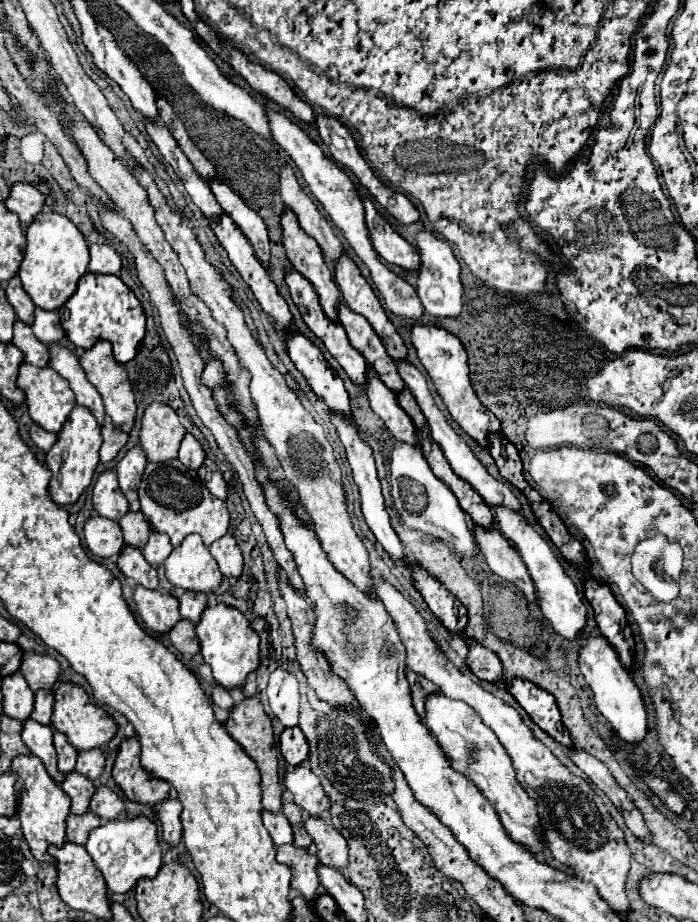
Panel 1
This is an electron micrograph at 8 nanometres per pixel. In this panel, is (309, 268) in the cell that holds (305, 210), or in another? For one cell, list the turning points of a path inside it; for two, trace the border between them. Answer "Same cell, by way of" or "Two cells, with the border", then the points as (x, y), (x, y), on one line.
Two cells, with the border (285, 209), (290, 209), (296, 215), (298, 226), (320, 245), (324, 260), (333, 273)

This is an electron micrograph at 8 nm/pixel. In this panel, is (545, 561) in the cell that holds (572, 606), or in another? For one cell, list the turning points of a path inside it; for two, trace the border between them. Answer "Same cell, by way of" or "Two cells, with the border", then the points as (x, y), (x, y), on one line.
Same cell, by way of (562, 601)

